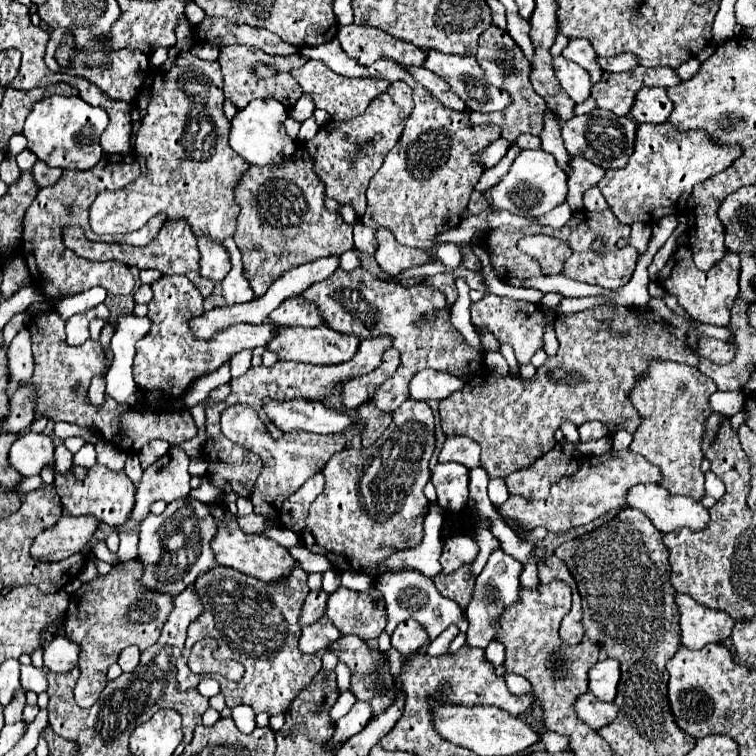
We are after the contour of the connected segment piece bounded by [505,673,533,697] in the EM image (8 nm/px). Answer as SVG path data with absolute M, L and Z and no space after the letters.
M505 673L505 679L507 679L507 687L511 693L519 693L519 695L527 693L533 697L533 693L529 693L529 683L525 679L521 679L517 675L509 675L509 673Z

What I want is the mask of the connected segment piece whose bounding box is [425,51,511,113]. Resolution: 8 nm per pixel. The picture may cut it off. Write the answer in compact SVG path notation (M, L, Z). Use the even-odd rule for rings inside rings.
M429 51L427 53L427 61L425 67L433 73L437 73L439 77L443 77L451 89L467 103L469 111L479 111L479 113L491 113L491 111L503 111L507 105L511 105L509 95L503 89L493 87L491 83L487 83L479 63L475 61L475 57L461 57L461 55L445 55L439 51Z

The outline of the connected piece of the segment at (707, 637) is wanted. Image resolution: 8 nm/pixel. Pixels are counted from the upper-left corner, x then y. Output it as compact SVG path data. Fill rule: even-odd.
M677 593L677 605L681 611L681 643L687 649L697 651L709 643L721 643L731 635L735 621L723 611L709 611L681 593Z

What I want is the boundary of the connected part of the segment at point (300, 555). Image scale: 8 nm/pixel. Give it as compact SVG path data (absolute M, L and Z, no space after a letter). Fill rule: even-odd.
M295 546L290 548L289 552L307 573L323 573L332 569L326 557L311 553L306 547Z

